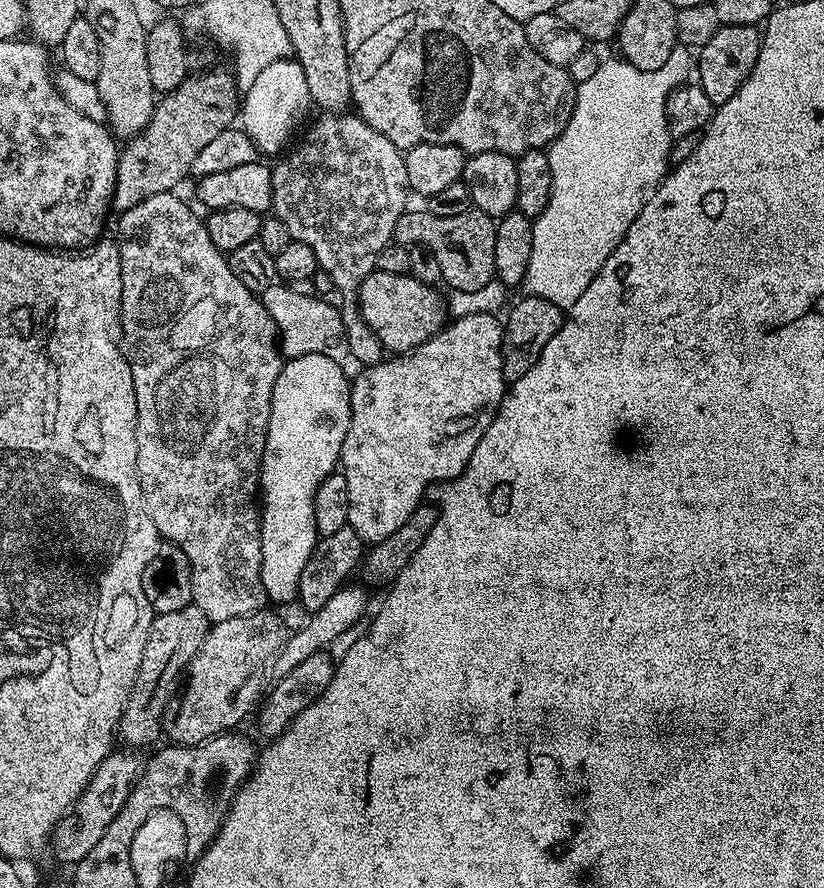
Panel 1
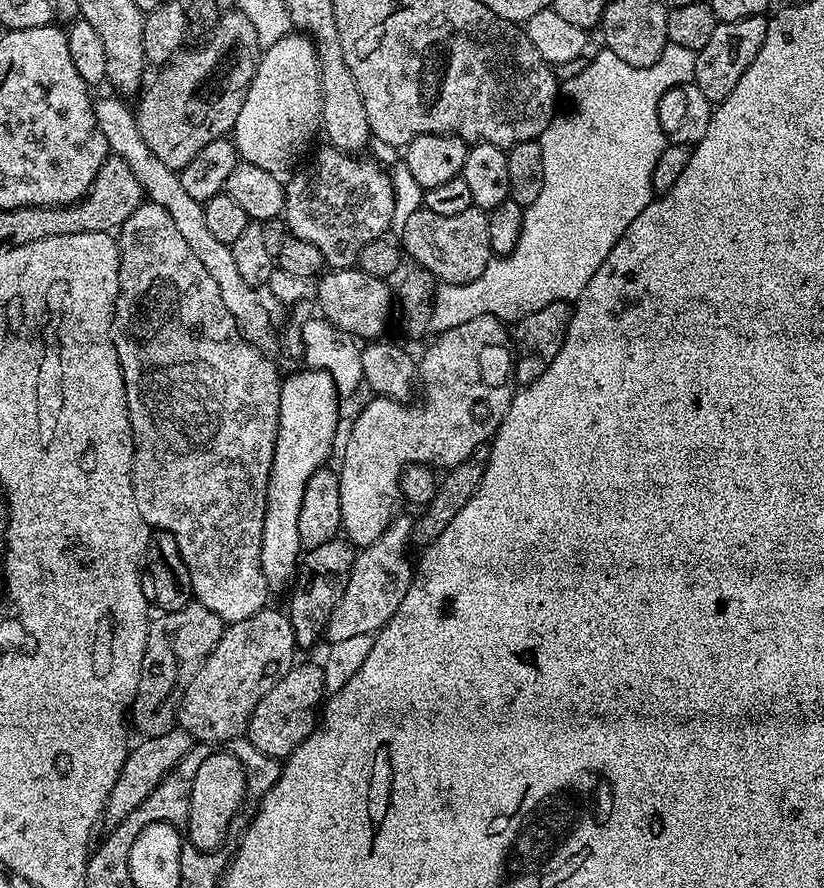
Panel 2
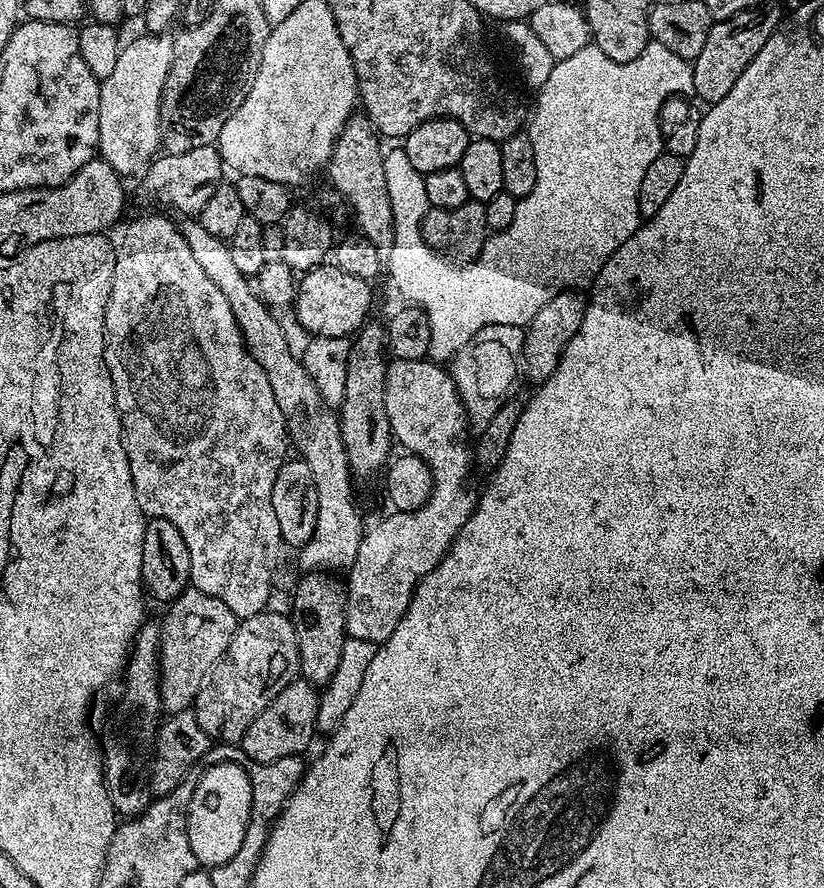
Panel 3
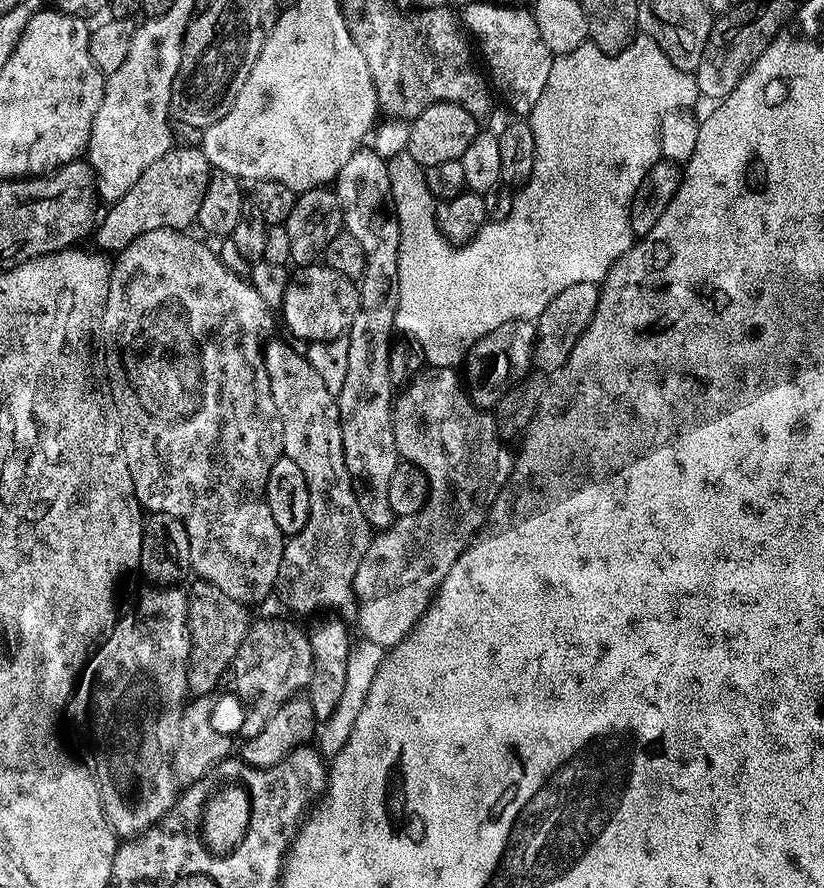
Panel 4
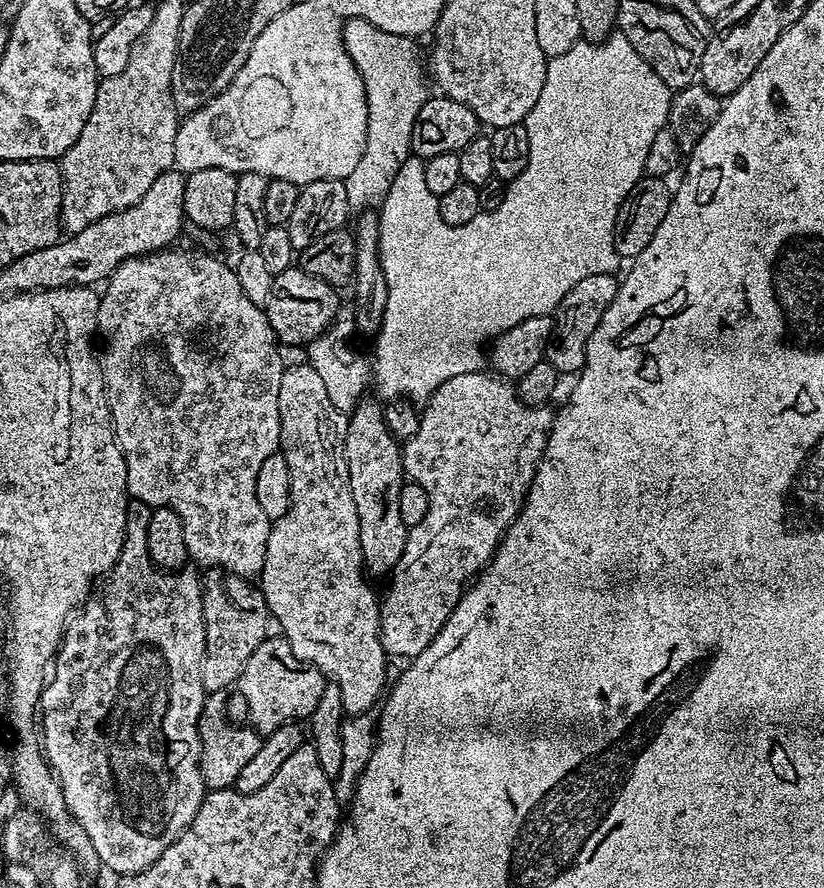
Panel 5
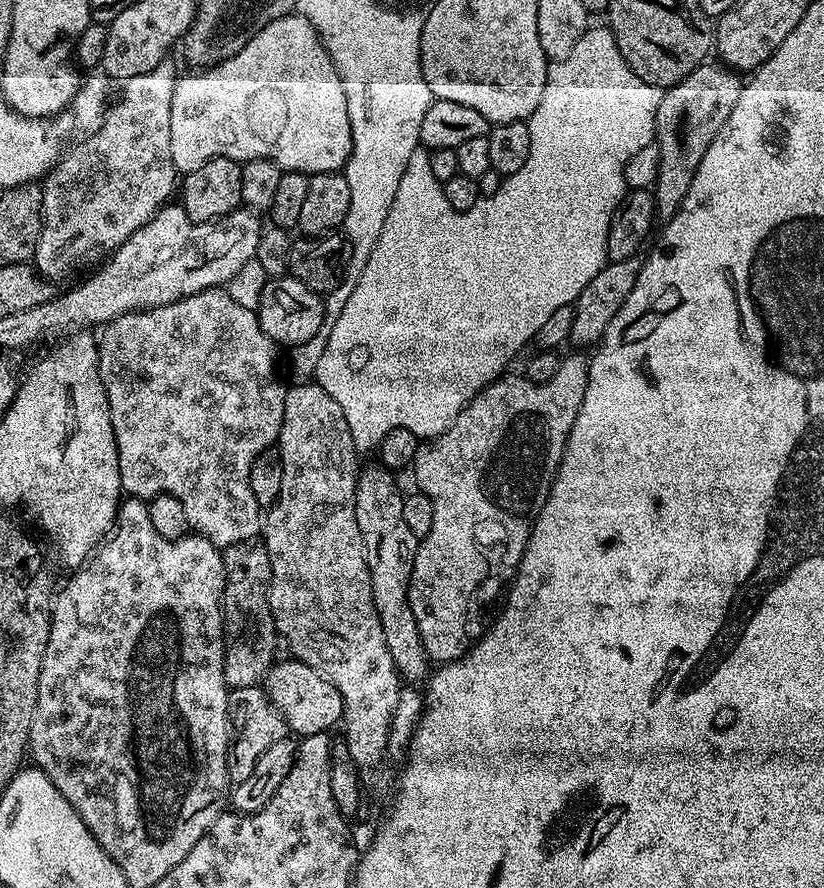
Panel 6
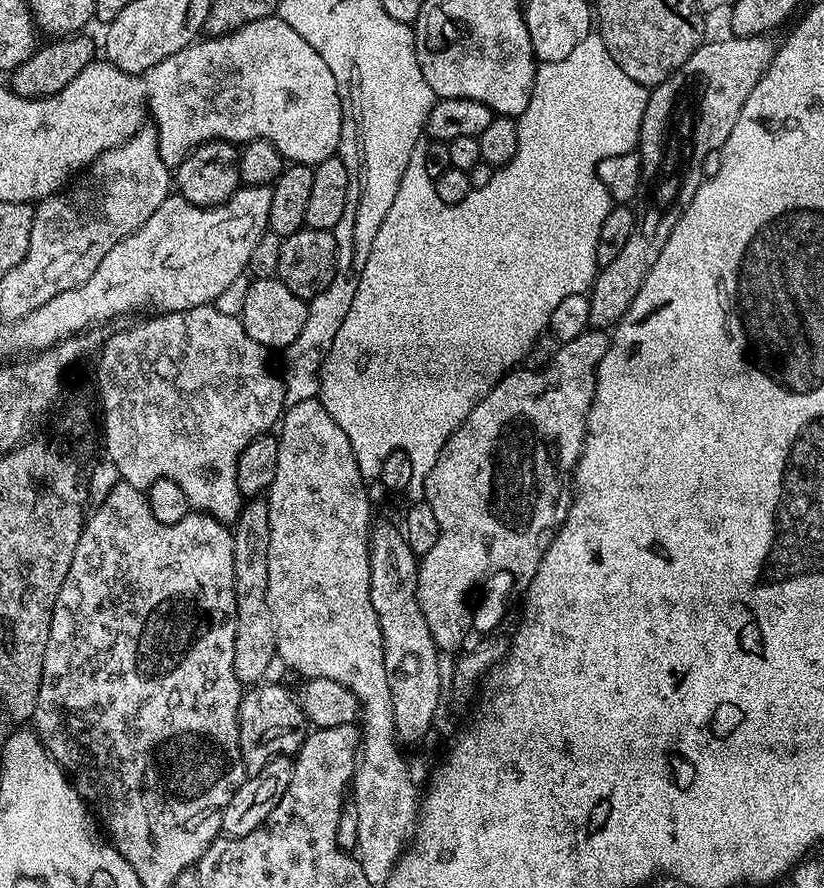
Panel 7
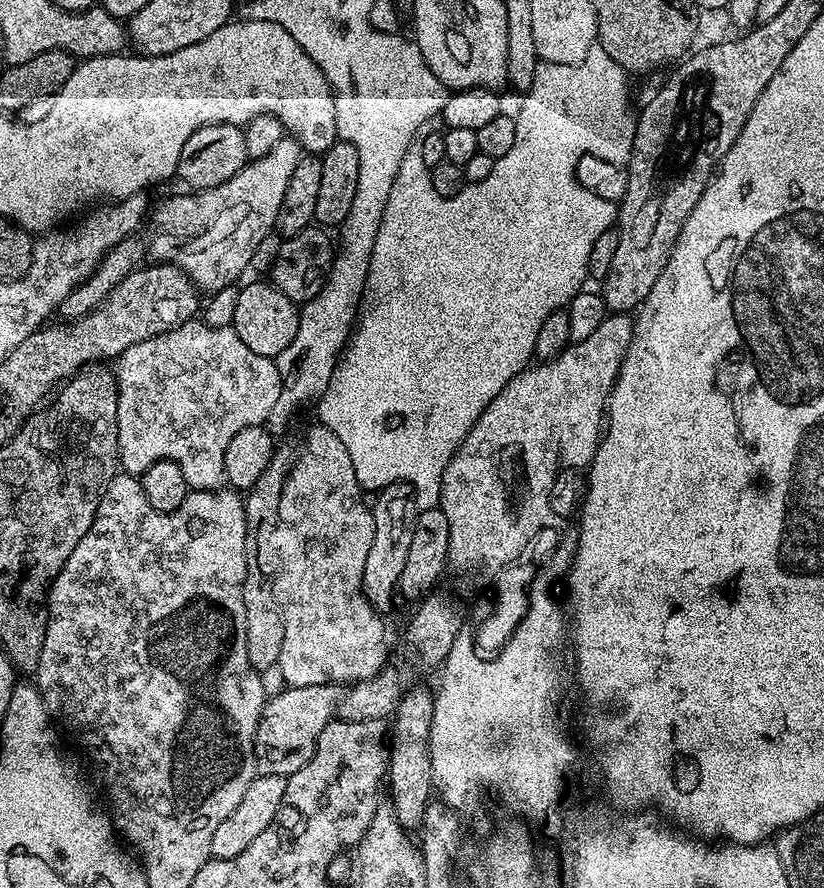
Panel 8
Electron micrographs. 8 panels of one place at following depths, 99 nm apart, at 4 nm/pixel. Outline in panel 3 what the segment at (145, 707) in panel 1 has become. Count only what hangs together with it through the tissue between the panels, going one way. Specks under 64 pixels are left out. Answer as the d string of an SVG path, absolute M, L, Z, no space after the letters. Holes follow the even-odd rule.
M191 586L177 600L171 601L169 608L172 609L165 614L164 624L160 628L160 703L163 711L171 714L189 711L195 705L200 689L234 638L238 617L230 606L226 606L226 602L218 602L218 598L210 598L210 594L202 594L202 590Z

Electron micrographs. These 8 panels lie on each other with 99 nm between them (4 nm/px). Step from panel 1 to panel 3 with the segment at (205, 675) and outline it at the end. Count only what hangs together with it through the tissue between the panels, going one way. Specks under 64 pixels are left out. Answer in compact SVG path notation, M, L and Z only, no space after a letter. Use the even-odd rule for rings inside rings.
M265 610L254 614L250 618L240 620L236 626L236 633L230 642L230 646L224 652L220 663L211 673L210 679L200 689L196 696L194 711L198 718L198 726L206 730L206 734L213 741L228 740L224 742L238 742L244 737L245 730L270 706L273 698L282 691L287 684L292 683L301 675L298 640L295 638L295 630L291 619L280 612Z

